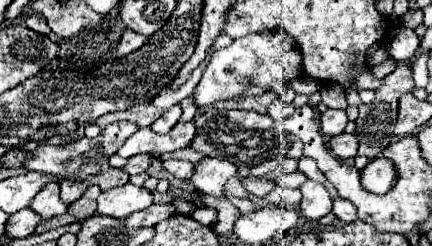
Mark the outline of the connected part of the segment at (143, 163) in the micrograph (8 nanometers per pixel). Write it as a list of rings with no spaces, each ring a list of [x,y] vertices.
[[[134,155],[134,157],[130,157],[130,159],[128,159],[128,165],[124,167],[124,171],[126,171],[128,175],[144,173],[144,171],[152,165],[152,161],[156,161],[156,159],[154,159],[154,157],[150,157],[150,155]]]

